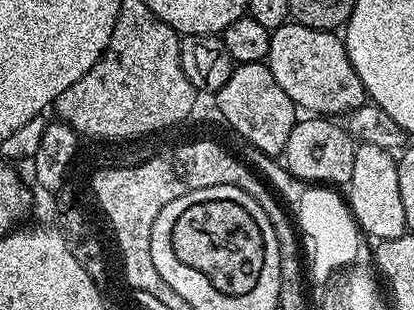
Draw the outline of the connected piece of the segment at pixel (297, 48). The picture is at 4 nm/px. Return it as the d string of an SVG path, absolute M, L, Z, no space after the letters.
M286 23L269 34L267 64L271 75L275 75L275 83L287 91L298 110L313 115L348 115L366 104L363 79L359 79L355 67L351 67L345 42L336 32Z

